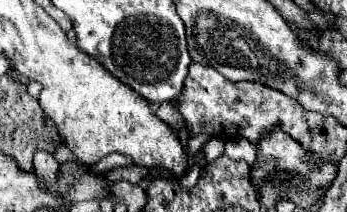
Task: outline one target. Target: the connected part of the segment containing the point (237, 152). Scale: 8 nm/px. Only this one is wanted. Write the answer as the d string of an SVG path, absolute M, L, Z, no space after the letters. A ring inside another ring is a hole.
M229 139L229 141L227 141L227 147L225 147L225 153L227 153L231 159L245 161L251 169L255 167L257 149L255 149L251 143L247 143L245 139Z

